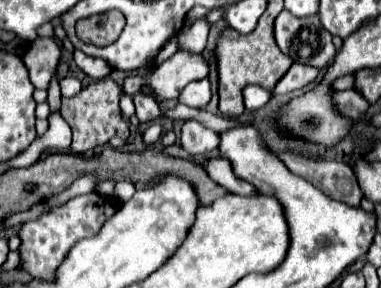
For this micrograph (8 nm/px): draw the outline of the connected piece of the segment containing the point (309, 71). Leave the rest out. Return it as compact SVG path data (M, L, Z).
M294 63L288 69L288 73L278 81L278 85L274 89L274 95L286 95L286 93L292 93L296 89L302 89L308 83L312 83L316 79L316 75L318 75L318 69L316 67Z

